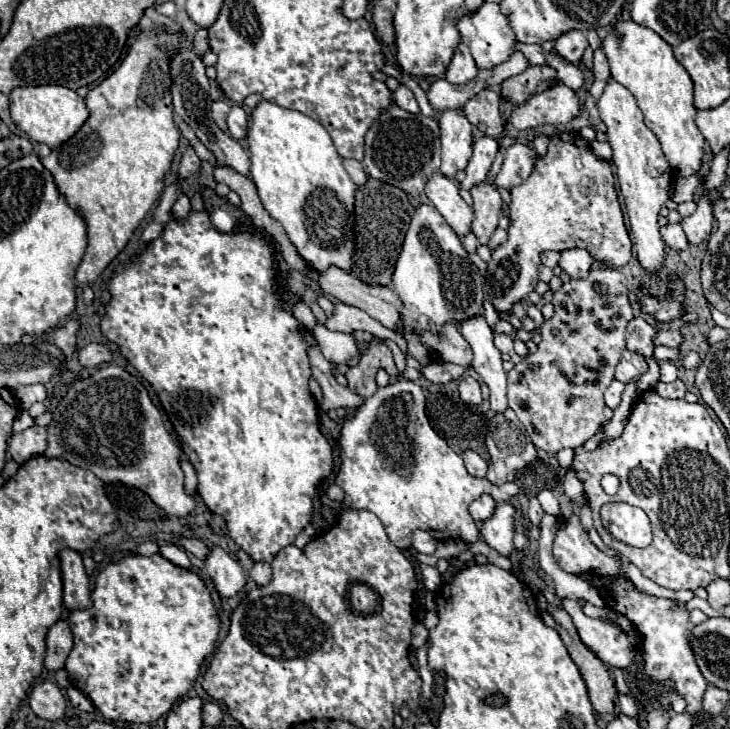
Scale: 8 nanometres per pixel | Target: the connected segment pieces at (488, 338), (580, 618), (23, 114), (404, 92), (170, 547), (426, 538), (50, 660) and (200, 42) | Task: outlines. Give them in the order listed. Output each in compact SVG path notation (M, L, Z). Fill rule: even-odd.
M483 314L457 322L457 330L469 342L473 350L473 370L489 386L491 410L503 412L507 408L507 374L501 366L501 352L493 344L493 332L485 322Z
M563 598L561 606L573 618L583 644L589 646L607 666L629 668L635 662L637 650L623 630L609 622L587 618L581 612L581 606L571 598Z
M23 86L9 94L9 110L15 126L25 132L31 140L43 142L55 148L67 142L89 118L85 100L77 96L75 90L63 86Z
M399 86L395 92L393 92L393 100L399 108L411 112L411 114L419 114L419 106L417 106L417 100L413 96L413 92L405 86Z
M165 543L160 546L159 553L165 556L169 562L181 566L181 568L189 568L191 562L189 562L189 556L187 553L172 543Z
M415 530L413 532L413 546L417 548L417 552L433 554L435 546L437 546L437 540L429 532L425 532L425 530Z
M67 620L55 622L47 632L47 654L45 654L45 668L59 670L63 668L69 652L73 648L73 634Z
M203 28L197 30L197 36L195 36L195 40L193 40L193 50L195 50L199 56L203 56L203 52L209 50L209 44L207 44L207 30L203 30Z

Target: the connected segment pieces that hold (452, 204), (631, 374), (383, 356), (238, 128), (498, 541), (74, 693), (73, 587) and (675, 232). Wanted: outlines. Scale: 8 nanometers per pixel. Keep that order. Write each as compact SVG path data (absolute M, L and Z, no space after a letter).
M435 172L427 180L425 194L459 236L465 236L471 230L469 224L473 220L473 210L459 196L459 188L453 178L447 178L445 174Z
M623 350L621 352L621 360L615 368L615 378L619 382L627 382L627 380L633 380L635 376L641 376L647 372L647 362L643 356L631 352L631 350Z
M373 338L369 344L363 346L361 350L361 358L359 364L347 370L347 386L351 390L355 390L359 396L363 398L371 398L377 390L377 382L375 376L379 370L389 372L389 376L399 376L395 362L393 362L393 354L391 348L387 346L385 340L381 338Z
M233 104L231 106L231 112L227 116L227 126L229 126L229 134L235 138L235 140L243 140L245 134L247 134L247 112L243 110L243 106L239 104Z
M503 502L497 504L493 516L481 524L483 540L503 556L509 556L513 550L513 516L515 508Z
M69 686L69 688L67 688L67 696L69 696L69 700L71 700L71 704L73 704L75 708L85 710L85 712L93 712L91 700L89 700L83 692L79 692L75 686Z
M63 548L59 552L61 560L61 578L63 578L63 602L65 606L71 608L87 608L91 604L89 598L89 578L83 568L81 554Z
M669 222L669 224L661 226L661 236L663 236L665 244L667 244L669 248L673 248L673 250L685 250L685 248L689 246L687 236L685 236L681 224L673 224L673 222Z

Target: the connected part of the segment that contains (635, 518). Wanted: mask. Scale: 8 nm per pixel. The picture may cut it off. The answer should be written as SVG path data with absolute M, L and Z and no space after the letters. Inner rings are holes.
M611 502L601 508L601 520L615 540L621 540L629 546L651 544L651 524L641 508Z

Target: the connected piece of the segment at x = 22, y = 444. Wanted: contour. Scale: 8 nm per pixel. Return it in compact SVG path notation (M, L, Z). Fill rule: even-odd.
M31 426L27 430L23 430L21 434L15 434L9 438L9 454L15 462L23 464L29 458L35 458L39 454L45 452L47 448L47 430L39 428L39 426Z

